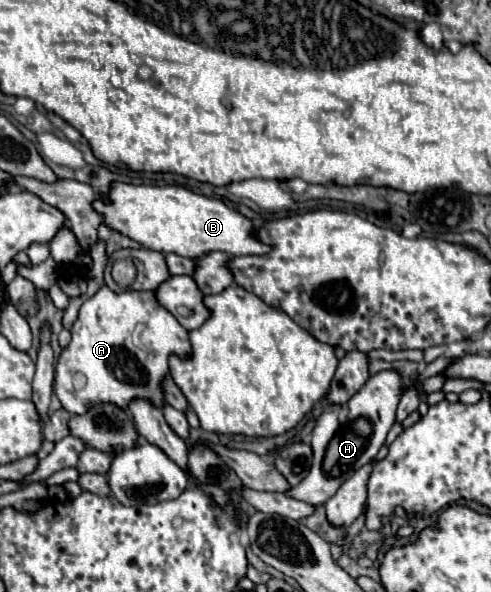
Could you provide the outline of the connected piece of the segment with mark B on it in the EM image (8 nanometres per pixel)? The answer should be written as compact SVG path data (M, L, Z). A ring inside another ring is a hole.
M113 182L109 192L101 194L93 202L93 210L103 216L103 222L131 240L139 242L143 248L157 252L173 252L179 256L195 258L203 252L225 252L229 256L245 254L267 254L269 248L259 244L251 232L255 230L251 220L239 212L227 208L217 198L207 198L179 186L145 186L145 184L125 184Z

